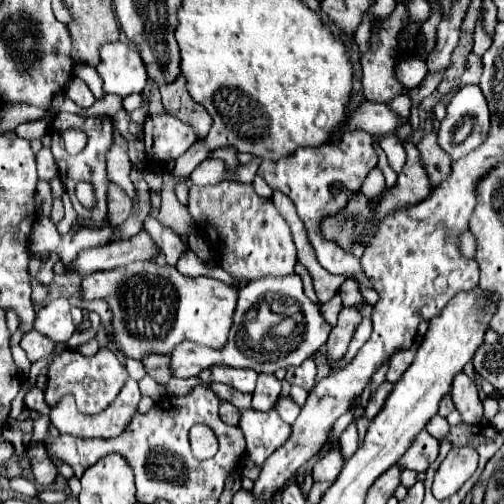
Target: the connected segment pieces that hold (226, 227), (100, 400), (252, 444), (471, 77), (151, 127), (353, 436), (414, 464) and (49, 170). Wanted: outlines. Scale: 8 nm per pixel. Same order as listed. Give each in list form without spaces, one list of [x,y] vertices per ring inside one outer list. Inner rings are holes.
[[[221,181],[207,187],[191,185],[189,213],[197,227],[205,231],[213,251],[217,253],[219,265],[227,273],[245,279],[261,279],[263,275],[283,277],[293,273],[297,251],[289,225],[275,205],[259,197],[249,183]]]
[[[99,349],[97,355],[85,357],[77,351],[63,351],[59,357],[53,359],[49,367],[49,381],[45,389],[45,401],[49,407],[53,407],[63,395],[71,393],[77,401],[77,409],[85,415],[97,415],[99,411],[107,409],[113,399],[119,395],[125,379],[127,379],[127,369],[123,363],[117,359],[117,355],[109,349]]]
[[[245,409],[241,411],[239,427],[247,441],[247,459],[255,465],[263,465],[265,459],[281,447],[291,433],[291,427],[277,415],[275,409],[267,413]]]
[[[469,53],[469,59],[467,59],[467,69],[463,73],[463,79],[461,79],[461,85],[465,83],[479,83],[479,77],[481,77],[481,71],[483,71],[483,65],[481,65],[481,59],[475,55],[475,53]]]
[[[163,113],[149,115],[145,121],[145,155],[151,163],[177,159],[195,143],[191,125]]]
[[[355,421],[349,423],[349,427],[341,433],[339,437],[339,443],[341,443],[341,453],[343,457],[351,457],[355,451],[357,451],[357,445],[359,445],[359,439],[357,439],[357,425]]]
[[[421,431],[411,443],[411,447],[403,453],[397,465],[413,471],[425,471],[435,461],[437,449],[439,449],[439,441],[431,437],[427,431]]]
[[[43,147],[39,153],[37,153],[37,171],[39,171],[39,179],[41,181],[49,181],[57,175],[57,165],[53,161],[53,155],[47,147]]]

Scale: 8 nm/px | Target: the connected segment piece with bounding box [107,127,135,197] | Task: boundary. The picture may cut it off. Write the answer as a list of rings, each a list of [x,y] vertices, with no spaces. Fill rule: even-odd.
[[[115,127],[113,131],[115,131],[115,143],[111,145],[111,151],[107,153],[107,177],[113,183],[117,183],[129,197],[135,197],[135,189],[129,179],[129,171],[133,165],[127,155],[127,141]]]

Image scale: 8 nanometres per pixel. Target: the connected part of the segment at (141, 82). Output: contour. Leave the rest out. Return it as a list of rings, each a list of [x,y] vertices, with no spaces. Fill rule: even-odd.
[[[115,41],[99,49],[101,63],[95,67],[103,79],[103,89],[119,97],[141,93],[147,83],[145,65],[139,53],[127,43]]]

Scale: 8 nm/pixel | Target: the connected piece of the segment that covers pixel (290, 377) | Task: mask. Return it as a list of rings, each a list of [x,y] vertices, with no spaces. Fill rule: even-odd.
[[[307,359],[307,363],[303,363],[299,367],[287,367],[285,381],[289,381],[291,385],[299,385],[299,387],[311,391],[315,387],[315,375],[317,375],[315,361]]]

